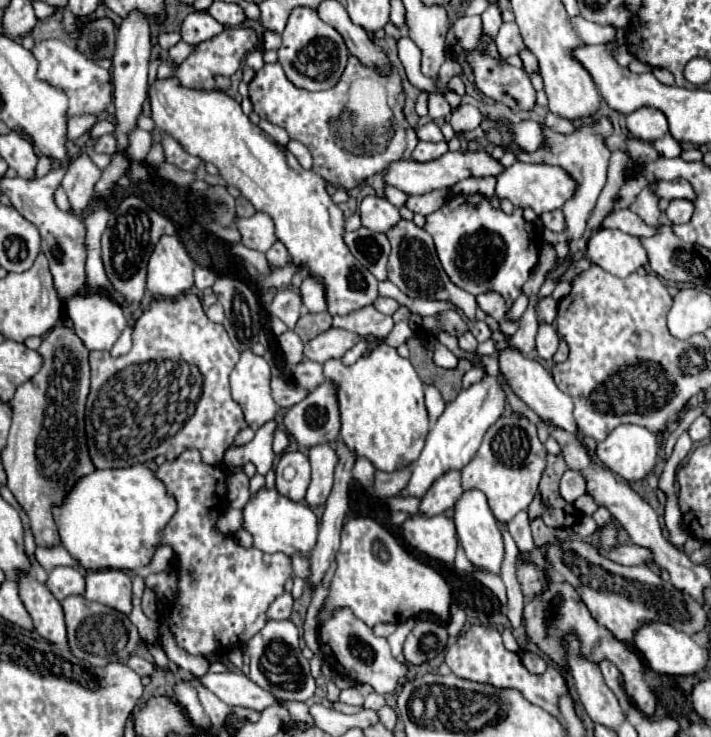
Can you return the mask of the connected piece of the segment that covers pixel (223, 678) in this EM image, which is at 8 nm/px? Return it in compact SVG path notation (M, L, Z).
M209 672L201 678L201 682L229 706L243 706L259 712L265 710L267 706L281 706L279 698L275 698L261 686L255 686L255 682L251 682L251 678L241 672L227 672L227 674Z

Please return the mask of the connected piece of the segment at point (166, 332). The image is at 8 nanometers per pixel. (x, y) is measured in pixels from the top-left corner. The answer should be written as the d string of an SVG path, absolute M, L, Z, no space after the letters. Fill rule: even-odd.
M185 292L179 298L153 298L149 302L149 306L143 310L143 314L135 320L135 330L133 330L133 348L125 354L125 356L117 356L113 358L109 352L101 350L101 352L91 352L89 362L91 362L91 392L87 398L87 408L85 408L85 434L87 434L87 448L91 454L91 462L95 468L129 468L135 464L145 464L157 456L169 456L175 454L179 456L183 450L187 448L197 448L201 452L203 462L207 464L219 464L223 462L223 454L229 446L233 446L235 436L247 428L247 422L243 418L243 410L237 402L233 402L231 392L229 392L229 374L235 368L235 364L239 362L241 354L239 350L235 350L229 334L225 332L225 328L221 324L211 322L205 312L203 312L203 304L201 298L193 292Z

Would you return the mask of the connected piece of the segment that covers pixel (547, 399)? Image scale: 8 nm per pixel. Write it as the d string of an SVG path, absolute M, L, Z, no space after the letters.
M511 346L505 348L505 350L501 350L501 352L497 354L497 358L499 358L499 366L501 366L501 374L503 374L505 382L513 388L513 392L515 392L539 418L551 420L555 426L565 428L567 432L577 434L577 426L575 426L575 420L573 420L573 402L571 402L571 398L555 386L551 374L549 374L537 360L521 354L517 348L511 348Z

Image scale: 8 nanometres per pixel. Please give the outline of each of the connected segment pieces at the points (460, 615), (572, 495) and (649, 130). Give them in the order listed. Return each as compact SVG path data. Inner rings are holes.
M453 604L451 606L451 614L449 614L449 620L447 620L447 632L451 634L451 636L457 636L459 632L461 632L461 628L463 628L463 624L465 624L465 610L459 606L459 604Z
M567 470L561 478L561 496L567 500L567 502L575 502L579 496L583 496L587 490L585 490L585 478L575 472L575 470Z
M645 106L627 116L627 130L639 140L653 142L669 130L669 124L661 110Z

